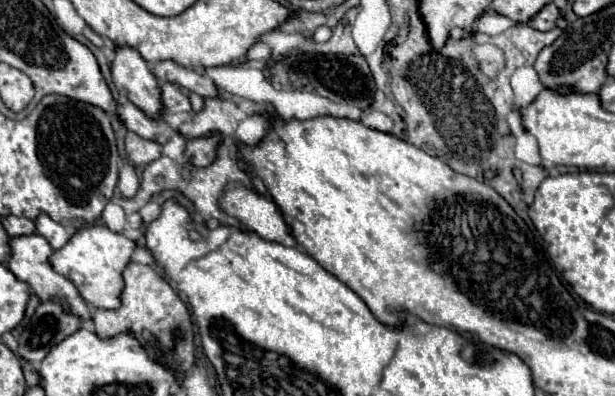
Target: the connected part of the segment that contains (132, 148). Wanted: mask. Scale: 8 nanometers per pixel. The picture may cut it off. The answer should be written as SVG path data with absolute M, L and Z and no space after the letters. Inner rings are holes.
M128 132L124 138L126 144L126 154L128 154L128 162L136 168L144 168L146 164L150 164L152 160L162 156L162 146L152 142L152 140L144 140L138 134Z

